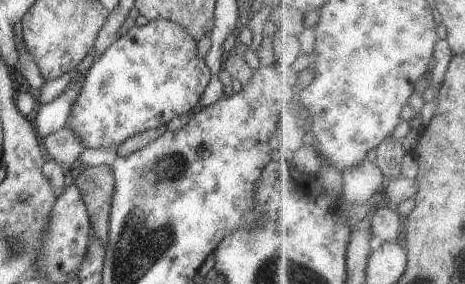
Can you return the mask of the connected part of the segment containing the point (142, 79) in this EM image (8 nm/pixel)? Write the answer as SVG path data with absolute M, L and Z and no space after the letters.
M157 19L144 26L130 27L84 74L82 87L72 104L66 128L79 137L84 148L118 147L132 136L165 127L173 118L191 113L207 88L211 73L204 56L198 51L198 41L175 21Z

